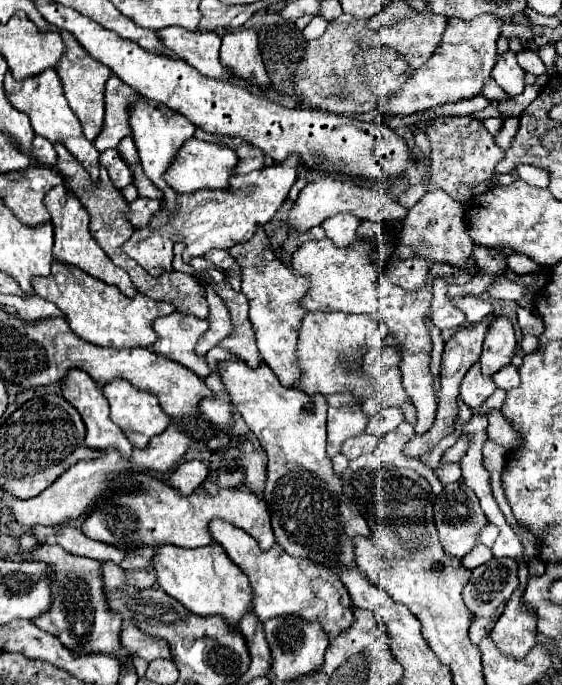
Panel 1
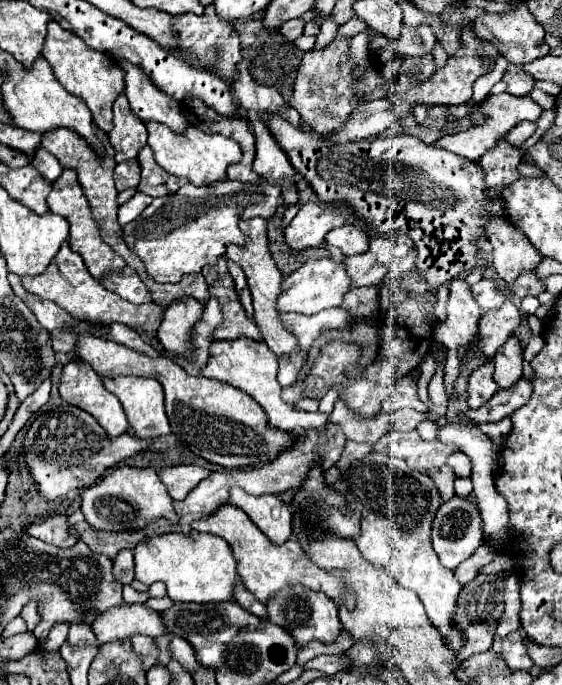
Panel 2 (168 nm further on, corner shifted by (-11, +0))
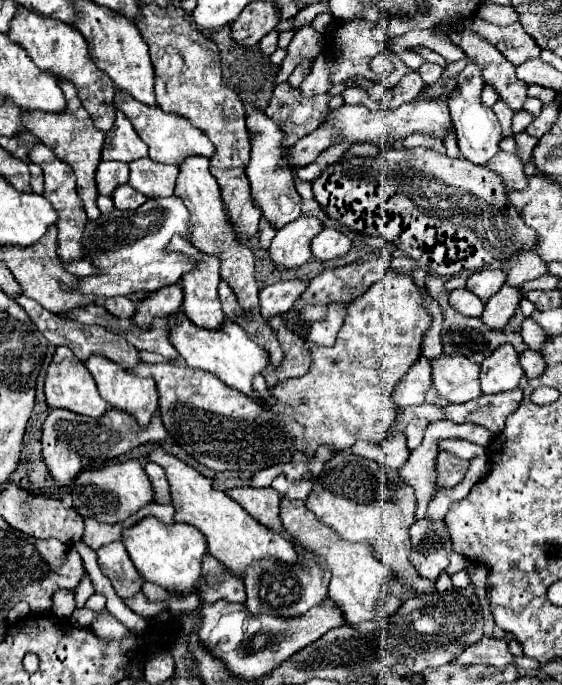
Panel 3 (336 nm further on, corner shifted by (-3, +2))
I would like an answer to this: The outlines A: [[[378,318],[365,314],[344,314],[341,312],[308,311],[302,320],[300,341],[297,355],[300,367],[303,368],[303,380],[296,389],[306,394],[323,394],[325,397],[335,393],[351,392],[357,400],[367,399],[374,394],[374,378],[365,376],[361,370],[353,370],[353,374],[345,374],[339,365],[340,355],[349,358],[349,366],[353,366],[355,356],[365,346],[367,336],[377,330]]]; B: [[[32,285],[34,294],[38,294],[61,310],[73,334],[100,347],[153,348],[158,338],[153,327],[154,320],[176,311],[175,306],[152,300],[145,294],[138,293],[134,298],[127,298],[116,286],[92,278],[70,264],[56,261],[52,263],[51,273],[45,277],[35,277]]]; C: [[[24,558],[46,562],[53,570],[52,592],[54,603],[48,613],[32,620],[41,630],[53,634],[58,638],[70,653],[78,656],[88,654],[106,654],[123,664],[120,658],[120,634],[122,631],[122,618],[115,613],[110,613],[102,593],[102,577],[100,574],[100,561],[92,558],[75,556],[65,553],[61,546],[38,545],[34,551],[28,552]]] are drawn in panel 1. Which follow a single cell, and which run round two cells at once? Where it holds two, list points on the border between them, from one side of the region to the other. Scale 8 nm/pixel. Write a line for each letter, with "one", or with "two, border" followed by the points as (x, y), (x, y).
A: one
B: one
C: one

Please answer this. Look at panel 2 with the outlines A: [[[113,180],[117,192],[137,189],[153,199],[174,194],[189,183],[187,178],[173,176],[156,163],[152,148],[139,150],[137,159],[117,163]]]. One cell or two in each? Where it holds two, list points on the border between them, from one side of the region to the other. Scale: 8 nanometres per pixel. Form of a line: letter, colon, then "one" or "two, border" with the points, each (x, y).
A: two, border (137, 159), (140, 168), (137, 188)

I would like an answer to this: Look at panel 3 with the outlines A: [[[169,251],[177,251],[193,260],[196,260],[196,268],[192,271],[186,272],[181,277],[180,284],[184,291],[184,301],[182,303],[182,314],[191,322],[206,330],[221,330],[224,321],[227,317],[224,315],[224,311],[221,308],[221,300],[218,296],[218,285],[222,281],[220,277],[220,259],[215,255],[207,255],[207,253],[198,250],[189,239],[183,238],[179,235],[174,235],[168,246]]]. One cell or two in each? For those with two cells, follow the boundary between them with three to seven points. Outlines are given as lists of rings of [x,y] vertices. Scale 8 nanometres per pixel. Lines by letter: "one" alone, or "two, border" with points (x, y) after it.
A: one

